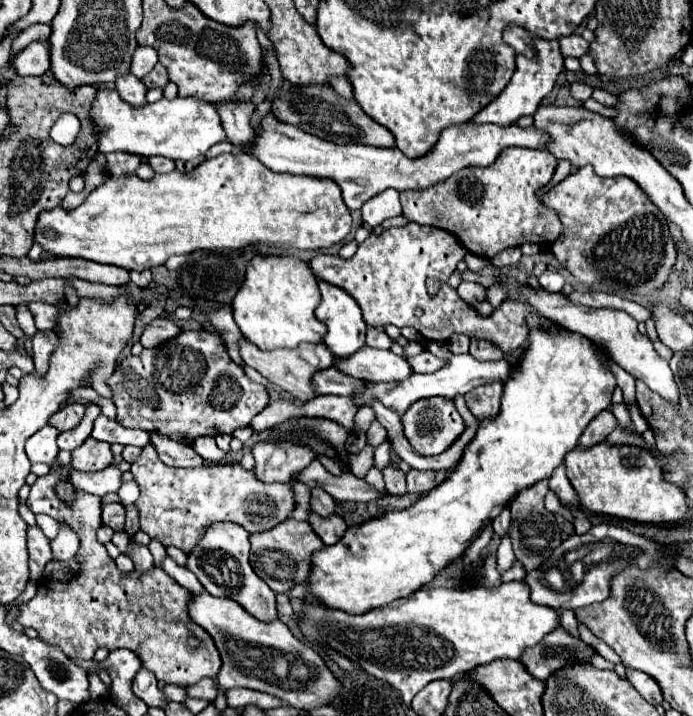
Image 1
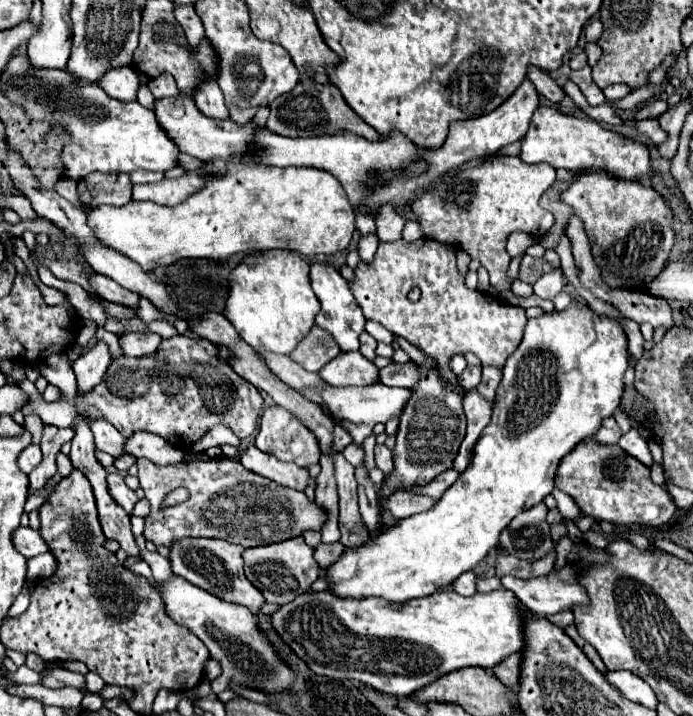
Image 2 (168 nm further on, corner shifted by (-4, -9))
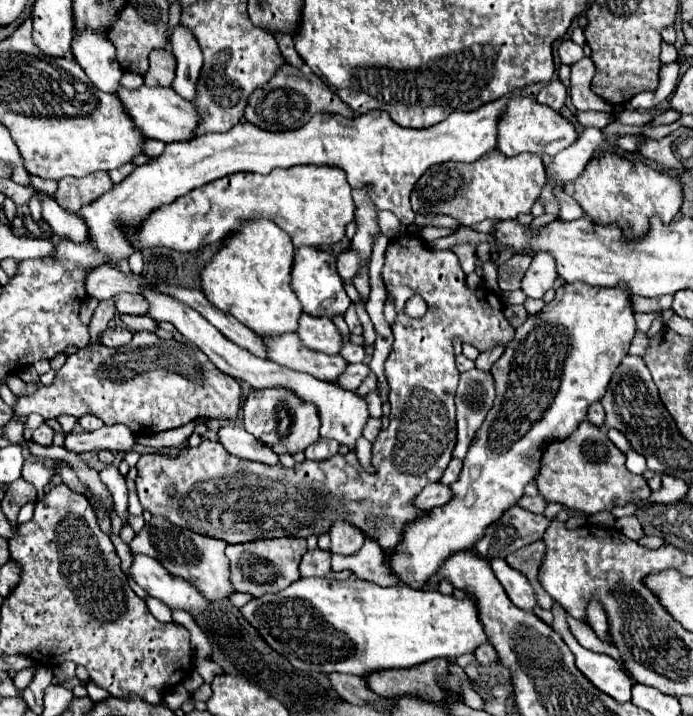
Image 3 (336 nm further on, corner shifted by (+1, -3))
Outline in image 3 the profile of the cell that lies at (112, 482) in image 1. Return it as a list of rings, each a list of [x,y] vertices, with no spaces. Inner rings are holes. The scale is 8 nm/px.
[[[112,464],[112,466],[106,466],[102,472],[102,482],[108,486],[108,490],[112,492],[112,498],[114,498],[114,510],[118,512],[118,516],[122,518],[124,526],[128,526],[128,490],[126,490],[126,482],[122,478],[122,474],[118,472],[118,468]]]

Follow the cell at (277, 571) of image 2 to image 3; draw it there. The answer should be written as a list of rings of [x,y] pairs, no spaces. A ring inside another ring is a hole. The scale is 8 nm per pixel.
[[[274,538],[274,540],[254,540],[246,544],[234,544],[226,548],[226,556],[230,558],[232,584],[238,592],[248,592],[252,596],[274,594],[300,580],[298,564],[306,552],[304,538]]]

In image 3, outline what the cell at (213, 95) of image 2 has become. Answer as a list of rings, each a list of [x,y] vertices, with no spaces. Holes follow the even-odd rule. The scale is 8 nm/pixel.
[[[180,24],[174,26],[172,38],[170,38],[172,54],[176,58],[176,78],[172,88],[186,100],[194,100],[198,94],[196,84],[202,70],[202,50],[198,50],[198,44],[194,40],[194,32],[190,28],[182,28]]]

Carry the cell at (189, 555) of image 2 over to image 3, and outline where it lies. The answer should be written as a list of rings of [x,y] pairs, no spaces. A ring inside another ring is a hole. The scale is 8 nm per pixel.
[[[152,516],[152,520],[148,522],[148,536],[146,536],[146,524],[144,524],[142,532],[136,534],[134,540],[130,542],[130,548],[134,554],[156,558],[170,574],[182,576],[194,586],[198,586],[208,600],[226,600],[230,598],[230,594],[236,592],[234,586],[230,584],[230,560],[226,560],[226,554],[224,554],[226,546],[228,544],[224,540],[194,534],[192,530],[178,528],[160,516]]]

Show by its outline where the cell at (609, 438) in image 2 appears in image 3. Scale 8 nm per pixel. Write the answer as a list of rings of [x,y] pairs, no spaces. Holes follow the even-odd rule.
[[[598,402],[598,404],[592,404],[590,408],[588,408],[588,420],[594,424],[594,426],[604,426],[604,422],[606,422],[606,414],[604,414],[604,408],[602,408],[602,404]]]

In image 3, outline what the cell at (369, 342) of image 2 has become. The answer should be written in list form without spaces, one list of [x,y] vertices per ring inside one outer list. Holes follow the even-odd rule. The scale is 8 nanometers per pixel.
[[[350,306],[350,308],[348,308],[348,312],[346,312],[344,320],[346,320],[346,324],[348,324],[348,328],[350,328],[350,332],[352,332],[352,334],[362,334],[362,324],[360,324],[360,320],[358,320],[358,316],[356,316],[354,306]]]

